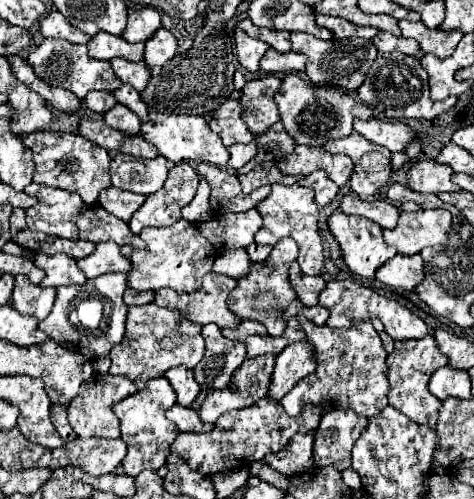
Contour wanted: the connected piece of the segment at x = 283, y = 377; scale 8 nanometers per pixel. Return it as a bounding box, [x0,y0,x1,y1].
[269,340,315,400]

